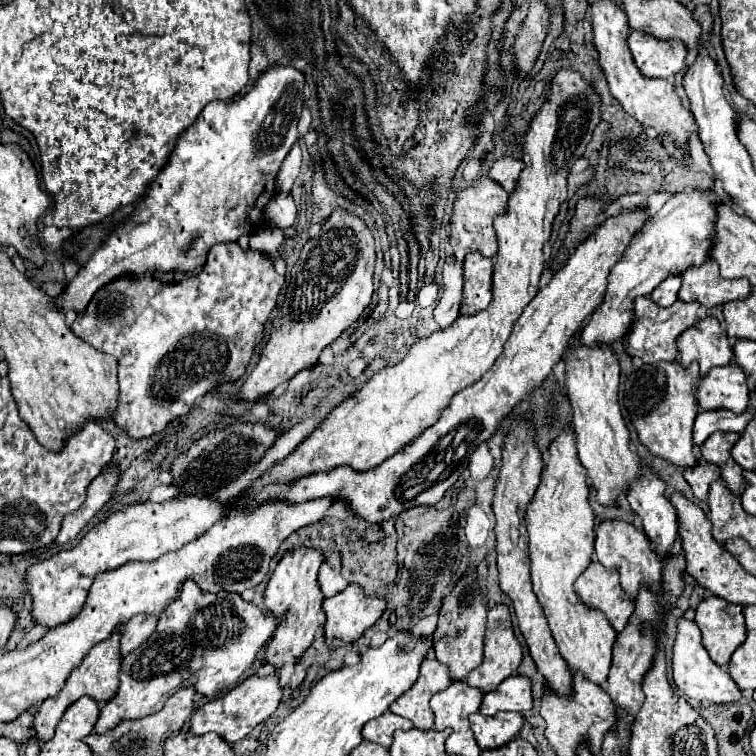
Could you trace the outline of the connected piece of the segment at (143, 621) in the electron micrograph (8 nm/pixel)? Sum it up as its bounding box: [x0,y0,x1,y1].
[121,614,159,656]

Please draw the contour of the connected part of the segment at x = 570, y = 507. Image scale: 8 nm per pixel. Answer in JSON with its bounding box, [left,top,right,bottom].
[527,430,617,686]

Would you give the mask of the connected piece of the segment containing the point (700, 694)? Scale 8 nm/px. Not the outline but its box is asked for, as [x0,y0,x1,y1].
[673,618,741,704]

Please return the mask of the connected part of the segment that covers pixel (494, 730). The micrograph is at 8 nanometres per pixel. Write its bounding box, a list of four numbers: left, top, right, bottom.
[469,712,523,750]

